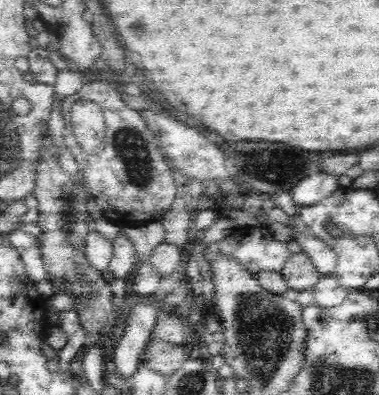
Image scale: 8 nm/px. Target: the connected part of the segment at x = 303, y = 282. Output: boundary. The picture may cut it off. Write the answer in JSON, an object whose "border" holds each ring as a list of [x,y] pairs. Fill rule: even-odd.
{"border":[[[303,251],[290,255],[284,264],[283,274],[287,288],[293,291],[313,289],[316,282],[323,276],[313,266],[311,259]]]}

